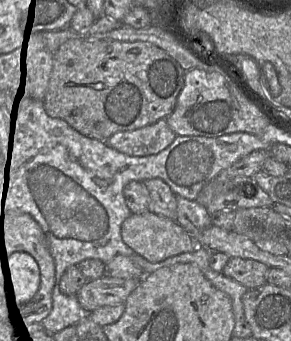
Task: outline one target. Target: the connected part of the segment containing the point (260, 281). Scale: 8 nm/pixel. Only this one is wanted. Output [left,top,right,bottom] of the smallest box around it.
[222,258,269,289]

